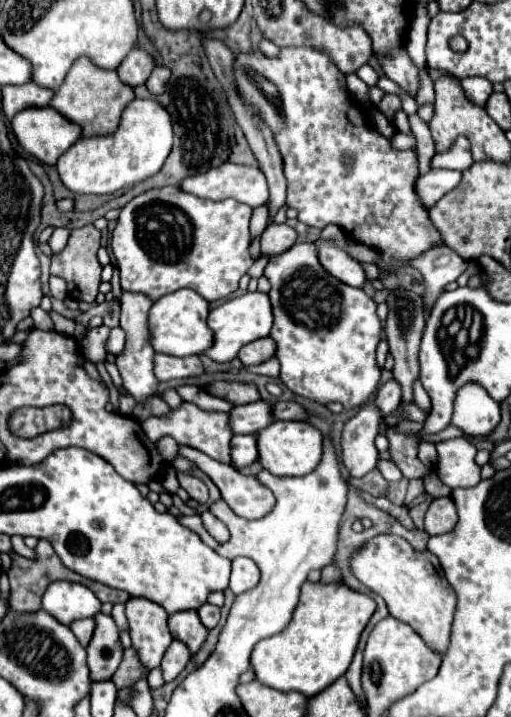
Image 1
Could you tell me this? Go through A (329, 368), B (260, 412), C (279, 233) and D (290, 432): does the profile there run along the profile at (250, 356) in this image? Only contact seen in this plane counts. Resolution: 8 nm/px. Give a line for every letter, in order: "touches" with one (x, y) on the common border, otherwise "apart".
A: touches (274, 343)
B: apart
C: apart
D: apart

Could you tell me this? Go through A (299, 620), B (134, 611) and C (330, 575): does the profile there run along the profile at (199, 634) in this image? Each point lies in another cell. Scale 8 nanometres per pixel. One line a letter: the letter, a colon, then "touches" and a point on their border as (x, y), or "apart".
A: apart
B: touches (168, 627)
C: apart

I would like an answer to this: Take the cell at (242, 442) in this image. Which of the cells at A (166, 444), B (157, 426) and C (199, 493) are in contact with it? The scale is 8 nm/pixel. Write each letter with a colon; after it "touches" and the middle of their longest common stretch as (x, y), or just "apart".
A: apart
B: touches (229, 449)
C: apart

